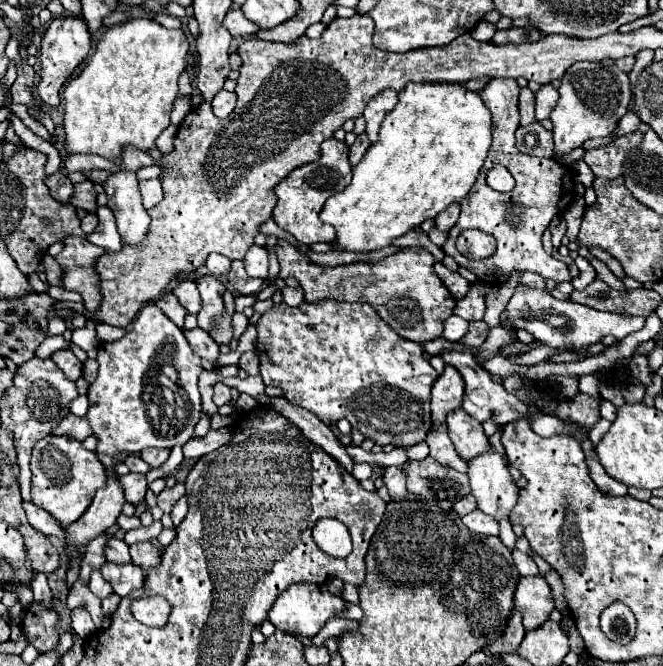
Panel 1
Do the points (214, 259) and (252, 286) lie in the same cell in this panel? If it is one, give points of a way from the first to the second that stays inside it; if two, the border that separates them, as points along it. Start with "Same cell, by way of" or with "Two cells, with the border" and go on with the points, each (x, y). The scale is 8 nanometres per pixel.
Two cells, with the border (223, 281), (224, 278), (226, 278), (227, 273), (229, 273), (229, 271), (231, 270), (232, 260)

